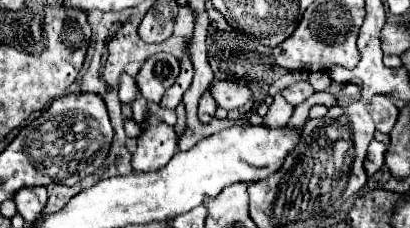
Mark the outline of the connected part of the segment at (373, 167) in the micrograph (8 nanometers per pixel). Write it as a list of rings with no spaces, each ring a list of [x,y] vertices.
[[[371,141],[367,149],[367,159],[365,159],[365,171],[367,175],[373,175],[381,165],[383,165],[383,155],[385,155],[385,145],[379,141]]]

